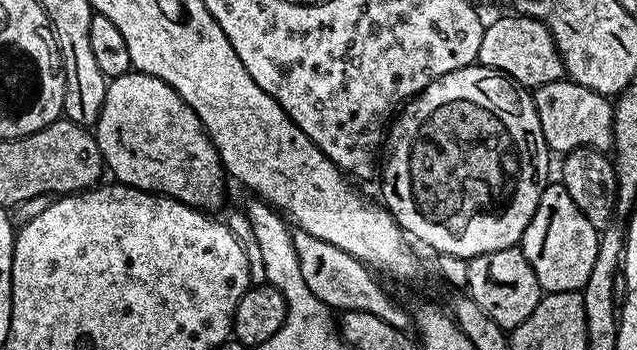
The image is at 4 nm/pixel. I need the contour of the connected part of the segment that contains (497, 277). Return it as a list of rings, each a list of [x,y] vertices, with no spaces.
[[[519,246],[501,248],[497,252],[482,254],[470,259],[467,264],[466,293],[481,308],[481,312],[493,320],[505,331],[516,330],[525,320],[529,320],[533,308],[537,308],[545,291],[537,284],[537,272],[525,260]]]

